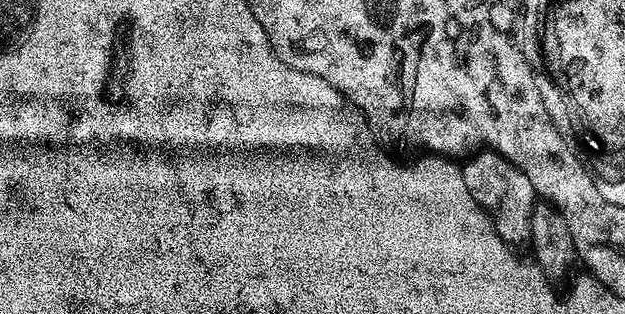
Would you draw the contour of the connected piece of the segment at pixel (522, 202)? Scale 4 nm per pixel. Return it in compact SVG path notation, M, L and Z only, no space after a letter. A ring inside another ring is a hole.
M490 149L476 150L466 162L462 164L465 189L473 193L477 205L481 205L491 218L499 236L512 245L526 244L530 240L530 217L537 202L529 177L525 177L525 173L521 173L521 169L513 165L513 161Z

